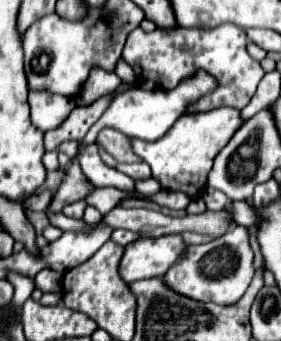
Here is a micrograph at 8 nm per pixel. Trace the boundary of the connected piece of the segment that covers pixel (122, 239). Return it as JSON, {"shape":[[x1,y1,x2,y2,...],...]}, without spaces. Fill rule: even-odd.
{"shape":[[116,229,116,231,112,231,112,237,110,237,114,243,118,243,118,245,128,245,128,243,132,243,132,241,136,241,138,239,138,235,136,233,132,233,132,231,124,231,124,229]]}

